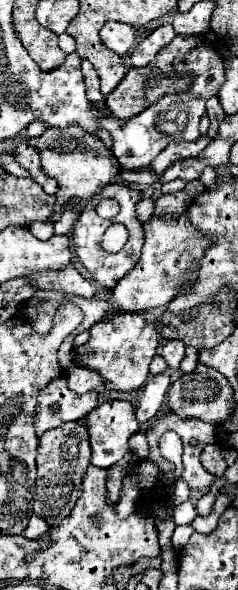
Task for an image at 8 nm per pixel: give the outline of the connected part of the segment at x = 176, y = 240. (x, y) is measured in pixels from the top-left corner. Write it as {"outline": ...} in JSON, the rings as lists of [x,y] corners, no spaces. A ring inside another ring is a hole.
{"outline":[[[181,215],[179,219],[151,217],[143,225],[143,229],[145,229],[145,245],[143,245],[141,259],[135,265],[135,269],[131,273],[127,273],[115,285],[115,289],[111,289],[109,299],[85,299],[85,297],[75,295],[75,303],[83,309],[85,317],[83,317],[83,323],[73,333],[69,333],[59,347],[59,365],[63,369],[73,365],[71,351],[73,351],[75,335],[81,331],[87,331],[93,323],[103,321],[103,317],[107,317],[111,313],[111,309],[119,309],[123,313],[127,313],[127,311],[143,313],[143,311],[149,311],[155,307],[165,307],[171,301],[171,297],[175,297],[175,293],[179,293],[179,285],[183,285],[183,281],[187,281],[187,265],[191,265],[191,261],[197,261],[209,243],[205,237],[195,233],[195,229],[191,229],[191,225],[187,225],[185,215]],[[187,247],[191,249],[191,253],[187,253]]]}

